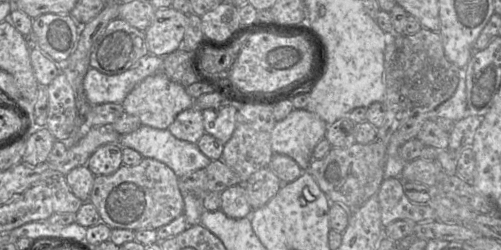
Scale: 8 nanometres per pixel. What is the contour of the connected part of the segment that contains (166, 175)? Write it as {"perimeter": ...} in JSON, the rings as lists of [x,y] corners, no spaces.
{"perimeter":[[[143,158],[135,166],[122,164],[112,174],[95,176],[88,201],[95,206],[101,222],[111,229],[157,230],[184,211],[178,177],[167,165],[152,158]]]}

